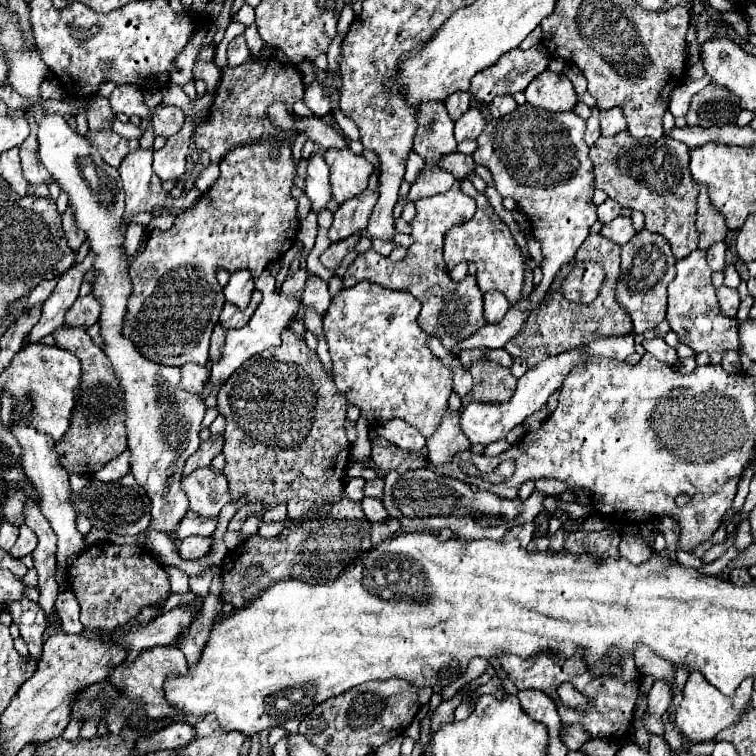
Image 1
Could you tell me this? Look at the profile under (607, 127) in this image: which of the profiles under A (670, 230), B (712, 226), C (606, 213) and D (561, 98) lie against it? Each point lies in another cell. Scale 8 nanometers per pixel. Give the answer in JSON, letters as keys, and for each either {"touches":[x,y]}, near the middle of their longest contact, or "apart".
{"A":{"touches":[613,134]},"B":"apart","C":"apart","D":"apart"}

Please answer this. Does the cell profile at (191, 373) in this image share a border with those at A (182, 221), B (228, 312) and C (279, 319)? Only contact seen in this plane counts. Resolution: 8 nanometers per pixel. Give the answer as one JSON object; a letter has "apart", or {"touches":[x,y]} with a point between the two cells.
{"A":{"touches":[194,363]},"B":"apart","C":{"touches":[207,381]}}

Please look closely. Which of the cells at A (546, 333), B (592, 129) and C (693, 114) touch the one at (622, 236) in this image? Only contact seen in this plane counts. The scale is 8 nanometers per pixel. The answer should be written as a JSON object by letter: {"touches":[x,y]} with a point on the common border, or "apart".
{"A":{"touches":[609,239]},"B":"apart","C":"apart"}

